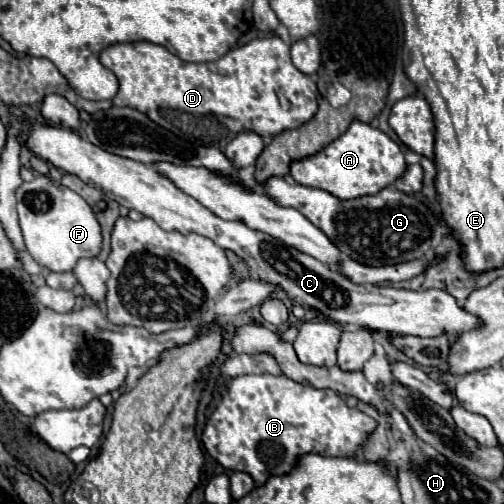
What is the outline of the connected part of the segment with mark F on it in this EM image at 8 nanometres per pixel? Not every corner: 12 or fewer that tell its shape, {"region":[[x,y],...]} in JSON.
{"region":[[48,176],[18,186],[26,248],[68,272],[98,256],[100,224]]}

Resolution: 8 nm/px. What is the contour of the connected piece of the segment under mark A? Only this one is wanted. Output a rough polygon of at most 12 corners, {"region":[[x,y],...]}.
{"region":[[354,120],[294,162],[302,186],[340,200],[380,192],[406,160],[382,130]]}

